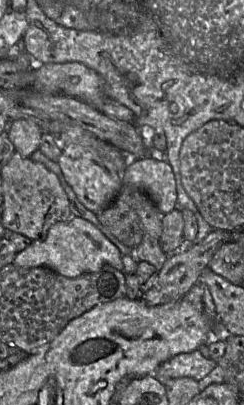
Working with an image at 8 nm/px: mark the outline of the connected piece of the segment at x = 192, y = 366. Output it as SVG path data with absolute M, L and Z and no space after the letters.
M194 350L172 357L151 374L163 385L172 379L181 377L190 377L200 381L216 366L216 361L205 358L199 350Z

